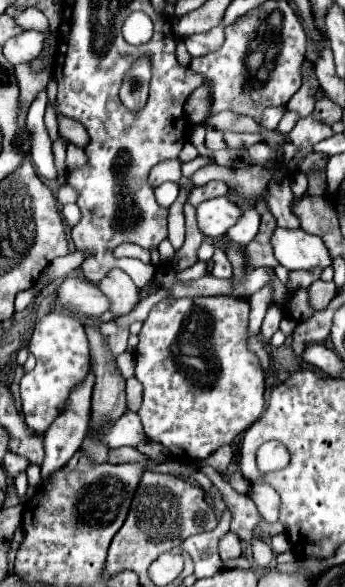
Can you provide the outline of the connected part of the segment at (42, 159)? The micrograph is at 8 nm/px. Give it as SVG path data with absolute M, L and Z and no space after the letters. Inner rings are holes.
M46 90L38 92L38 96L30 106L28 118L26 118L26 130L32 146L30 158L36 166L36 172L48 180L54 180L56 168L54 168L54 156L52 156L52 140L44 124L44 110L46 110Z

